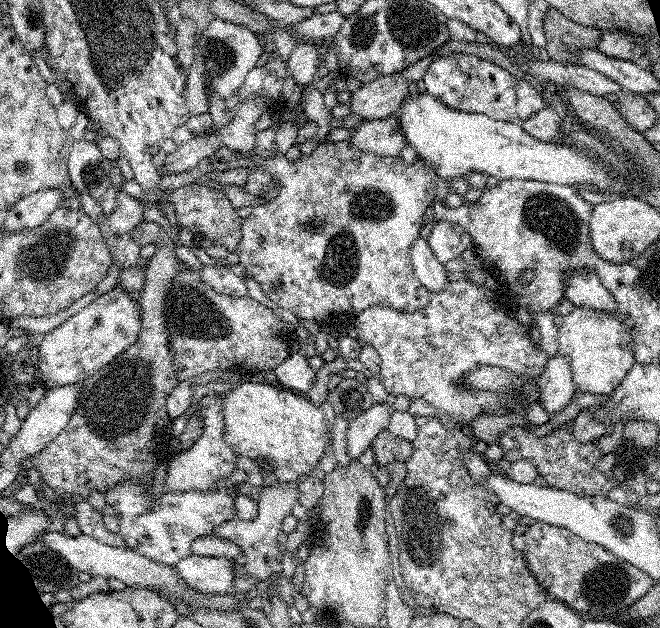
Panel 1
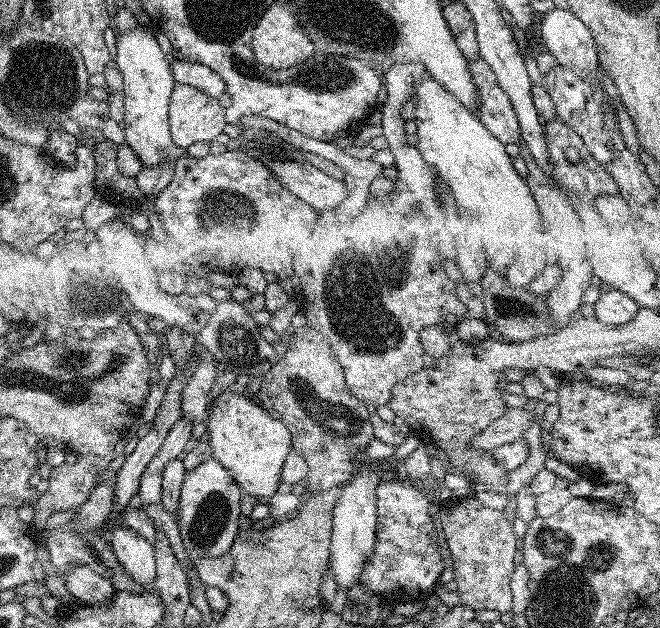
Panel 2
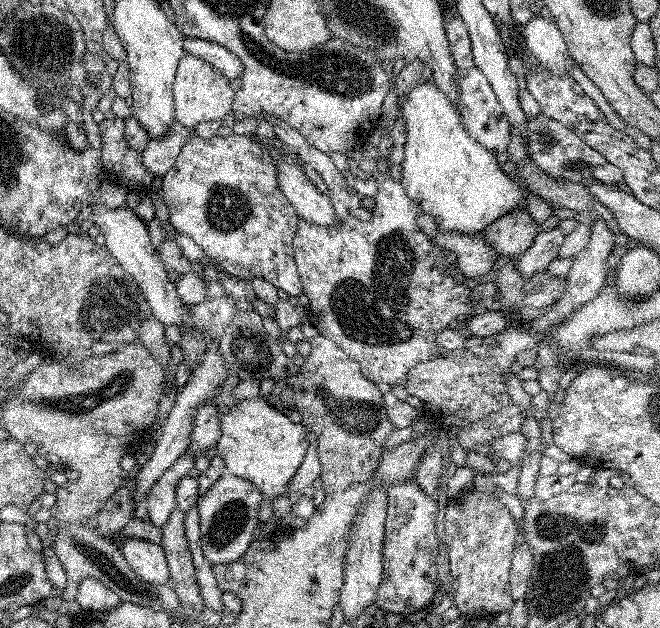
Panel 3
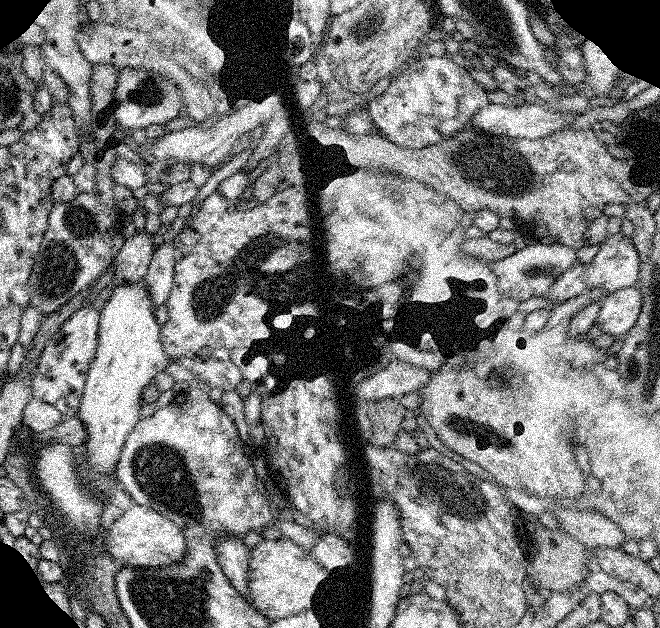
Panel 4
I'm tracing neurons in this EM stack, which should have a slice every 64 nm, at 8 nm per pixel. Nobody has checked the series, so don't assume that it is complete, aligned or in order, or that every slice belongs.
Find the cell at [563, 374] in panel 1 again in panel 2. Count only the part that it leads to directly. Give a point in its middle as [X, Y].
[152, 179]

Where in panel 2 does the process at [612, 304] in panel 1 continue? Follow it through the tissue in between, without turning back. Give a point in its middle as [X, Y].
[202, 79]

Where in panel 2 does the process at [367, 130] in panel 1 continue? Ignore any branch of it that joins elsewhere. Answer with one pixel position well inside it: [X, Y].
[469, 258]

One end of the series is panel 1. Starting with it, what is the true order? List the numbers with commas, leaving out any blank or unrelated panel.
1, 4, 3, 2

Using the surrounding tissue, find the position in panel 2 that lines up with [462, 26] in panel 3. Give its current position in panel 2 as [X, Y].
[465, 15]

